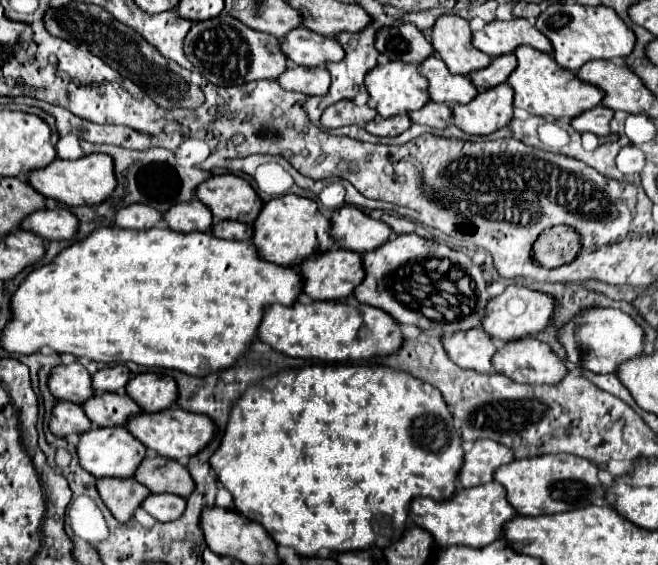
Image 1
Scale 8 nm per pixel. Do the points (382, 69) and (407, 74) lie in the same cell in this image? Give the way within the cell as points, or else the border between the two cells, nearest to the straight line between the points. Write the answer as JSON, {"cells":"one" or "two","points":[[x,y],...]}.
{"cells":"one","points":[[393,69],[404,76]]}

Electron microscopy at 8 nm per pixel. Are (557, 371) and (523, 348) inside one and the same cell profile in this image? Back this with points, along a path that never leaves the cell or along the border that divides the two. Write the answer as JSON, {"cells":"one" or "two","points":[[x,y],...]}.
{"cells":"one","points":[[539,363]]}

